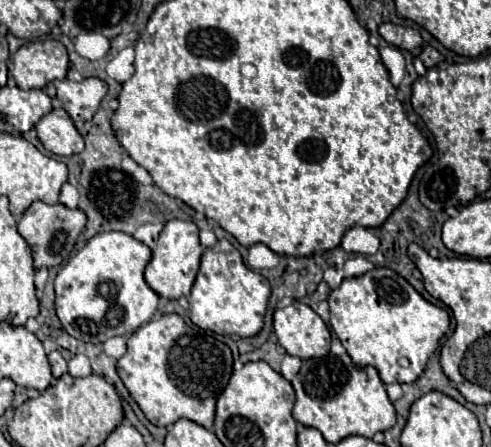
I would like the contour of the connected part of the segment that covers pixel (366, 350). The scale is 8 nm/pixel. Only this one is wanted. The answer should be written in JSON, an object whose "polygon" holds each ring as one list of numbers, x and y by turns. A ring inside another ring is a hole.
{"polygon":[[388,267,344,279,328,297,330,325,358,367,376,367,384,383,416,381,450,329,446,309,426,301,402,275]]}

